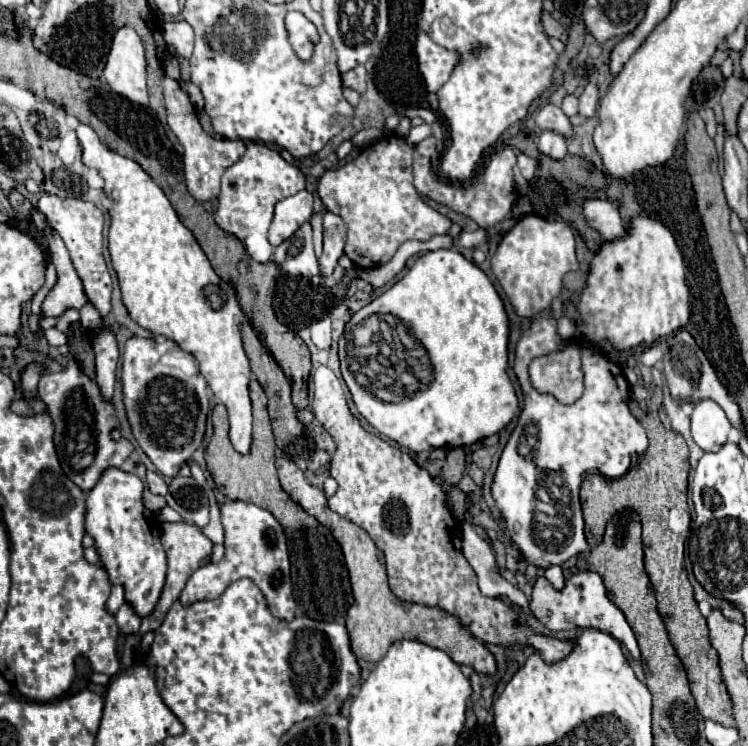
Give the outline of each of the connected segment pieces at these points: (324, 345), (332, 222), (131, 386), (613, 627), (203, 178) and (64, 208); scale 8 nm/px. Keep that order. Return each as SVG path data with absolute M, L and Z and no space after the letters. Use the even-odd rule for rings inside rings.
M330 315L322 317L320 321L310 325L310 333L312 333L312 343L320 349L328 349L330 347Z
M324 215L324 253L320 257L320 269L324 275L330 275L338 259L344 255L344 241L346 241L346 225L344 221L334 215Z
M130 337L122 357L122 385L136 441L162 475L176 477L180 467L200 447L210 409L208 385L198 371L196 357L170 339Z
M596 571L572 573L570 577L566 577L564 589L554 589L546 577L536 577L532 599L530 599L530 611L550 631L568 631L568 629L576 629L576 627L584 627L584 629L594 627L594 629L606 631L626 647L626 651L632 655L634 661L640 661L640 649L638 649L636 635L634 635L632 627L628 625L624 613L610 601L604 581Z
M164 79L164 99L166 99L166 111L168 111L168 125L172 133L182 141L184 145L184 177L188 191L198 201L208 201L218 197L220 193L220 177L222 173L232 167L244 153L246 143L244 141L230 141L230 139L216 139L200 127L200 121L196 117L194 105L190 103L188 95L180 89L180 83L174 79Z
M42 195L38 199L38 209L48 217L50 225L60 233L60 237L64 239L74 269L78 273L78 277L84 283L84 291L88 295L88 301L92 301L96 305L96 309L100 311L102 317L106 317L110 313L110 293L112 293L112 277L108 273L106 261L104 261L104 215L102 211L82 199L60 199L56 195Z

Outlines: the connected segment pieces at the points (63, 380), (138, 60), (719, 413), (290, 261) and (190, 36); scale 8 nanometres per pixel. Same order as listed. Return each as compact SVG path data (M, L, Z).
M72 361L64 371L50 373L40 379L38 385L40 399L46 403L46 411L54 423L54 445L62 471L88 493L104 469L120 467L128 455L134 451L126 437L118 441L112 439L112 431L120 431L120 421L116 417L116 407L106 401L100 393L96 379L88 377L78 361Z
M124 25L114 33L104 77L114 93L134 103L148 105L144 45L132 27Z
M702 399L692 413L692 437L704 449L720 449L728 441L732 425L724 413L724 409L712 399Z
M306 221L290 239L274 251L276 263L290 275L318 275L318 259L312 247L312 225Z
M170 21L162 25L162 35L168 45L176 47L176 53L182 57L190 57L194 49L194 29L188 21Z

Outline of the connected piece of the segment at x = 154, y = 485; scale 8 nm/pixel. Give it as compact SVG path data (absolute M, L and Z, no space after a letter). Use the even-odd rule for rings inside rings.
M148 471L146 477L148 477L148 489L150 489L152 493L158 493L158 495L166 495L166 493L168 493L168 485L164 483L164 479L162 479L158 473Z

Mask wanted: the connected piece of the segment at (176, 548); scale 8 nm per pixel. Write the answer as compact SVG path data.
M190 525L190 545L164 545L164 551L168 557L166 583L154 611L142 617L140 635L144 635L146 631L156 631L160 627L160 623L164 621L164 615L168 613L170 605L180 597L190 575L204 563L210 563L212 547L214 543L194 525Z

